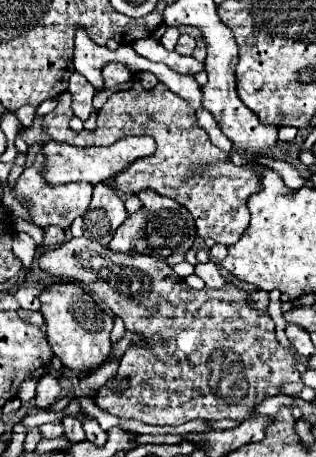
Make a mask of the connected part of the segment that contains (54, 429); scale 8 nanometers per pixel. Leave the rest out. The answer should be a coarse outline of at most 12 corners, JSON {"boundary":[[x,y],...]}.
{"boundary":[[60,422],[42,424],[42,438],[58,438],[64,434]]}

